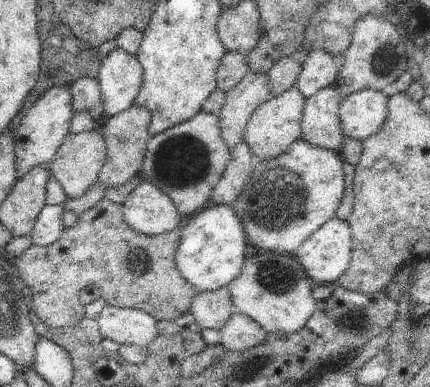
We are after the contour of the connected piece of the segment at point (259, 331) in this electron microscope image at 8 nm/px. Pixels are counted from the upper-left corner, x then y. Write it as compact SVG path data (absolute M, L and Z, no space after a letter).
M233 313L219 332L222 344L229 352L254 349L262 345L268 335L258 322L243 313Z

